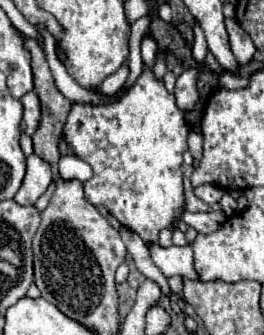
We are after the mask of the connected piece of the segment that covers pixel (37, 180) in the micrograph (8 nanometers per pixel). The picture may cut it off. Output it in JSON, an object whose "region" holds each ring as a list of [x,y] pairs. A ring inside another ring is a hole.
{"region":[[[30,155],[28,159],[28,169],[22,181],[22,187],[16,193],[16,201],[20,205],[34,205],[36,199],[48,189],[52,183],[52,169],[46,161],[42,161],[38,155]]]}

